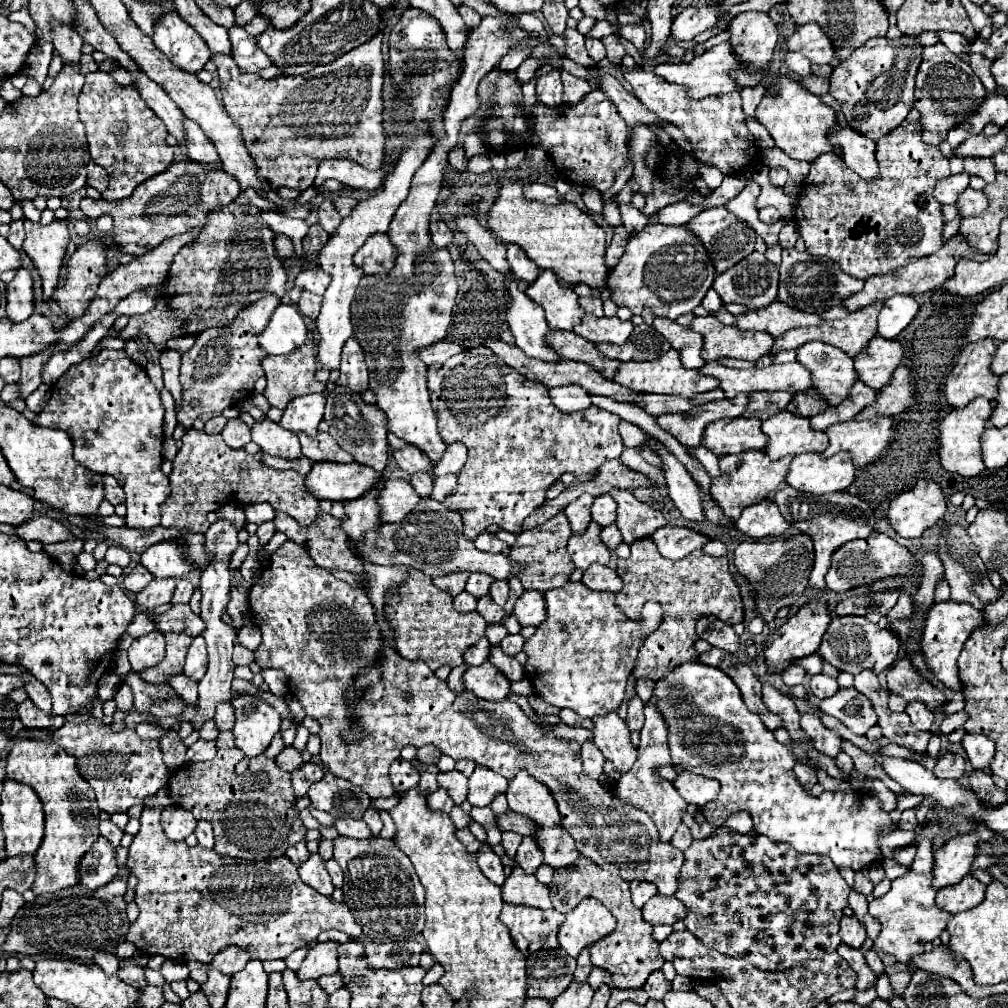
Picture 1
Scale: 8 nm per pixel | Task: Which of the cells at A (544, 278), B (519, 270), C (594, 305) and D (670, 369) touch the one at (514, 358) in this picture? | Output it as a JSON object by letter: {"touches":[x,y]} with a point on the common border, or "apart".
{"A":"apart","B":"apart","C":"apart","D":{"touches":[626,387]}}

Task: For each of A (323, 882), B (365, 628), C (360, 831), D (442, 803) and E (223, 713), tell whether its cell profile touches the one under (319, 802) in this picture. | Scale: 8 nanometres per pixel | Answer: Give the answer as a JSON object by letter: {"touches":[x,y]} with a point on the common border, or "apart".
{"A":"apart","B":{"touches":[349,782]},"C":{"touches":[350,817]},"D":"apart","E":"apart"}

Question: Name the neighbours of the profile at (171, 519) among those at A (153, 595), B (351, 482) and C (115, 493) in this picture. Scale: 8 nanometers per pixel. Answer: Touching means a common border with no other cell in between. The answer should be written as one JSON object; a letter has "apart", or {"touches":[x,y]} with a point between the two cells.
{"A":"apart","B":{"touches":[309,490]},"C":"apart"}

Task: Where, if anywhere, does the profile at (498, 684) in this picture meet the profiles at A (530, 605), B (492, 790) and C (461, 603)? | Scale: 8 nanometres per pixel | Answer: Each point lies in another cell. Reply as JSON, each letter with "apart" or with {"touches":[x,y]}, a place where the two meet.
{"A":"apart","B":"apart","C":"apart"}

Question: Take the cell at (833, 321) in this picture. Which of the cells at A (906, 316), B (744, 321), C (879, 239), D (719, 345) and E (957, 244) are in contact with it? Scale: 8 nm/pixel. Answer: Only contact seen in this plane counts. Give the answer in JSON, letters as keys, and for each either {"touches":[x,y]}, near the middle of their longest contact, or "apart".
{"A":{"touches":[877,317]},"B":{"touches":[802,326]},"C":"apart","D":{"touches":[771,345]},"E":{"touches":[861,307]}}

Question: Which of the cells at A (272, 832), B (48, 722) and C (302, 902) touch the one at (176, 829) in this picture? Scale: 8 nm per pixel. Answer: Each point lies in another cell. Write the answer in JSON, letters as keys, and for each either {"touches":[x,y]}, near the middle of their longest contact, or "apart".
{"A":{"touches":[186,810]},"B":"apart","C":{"touches":[163,827]}}

